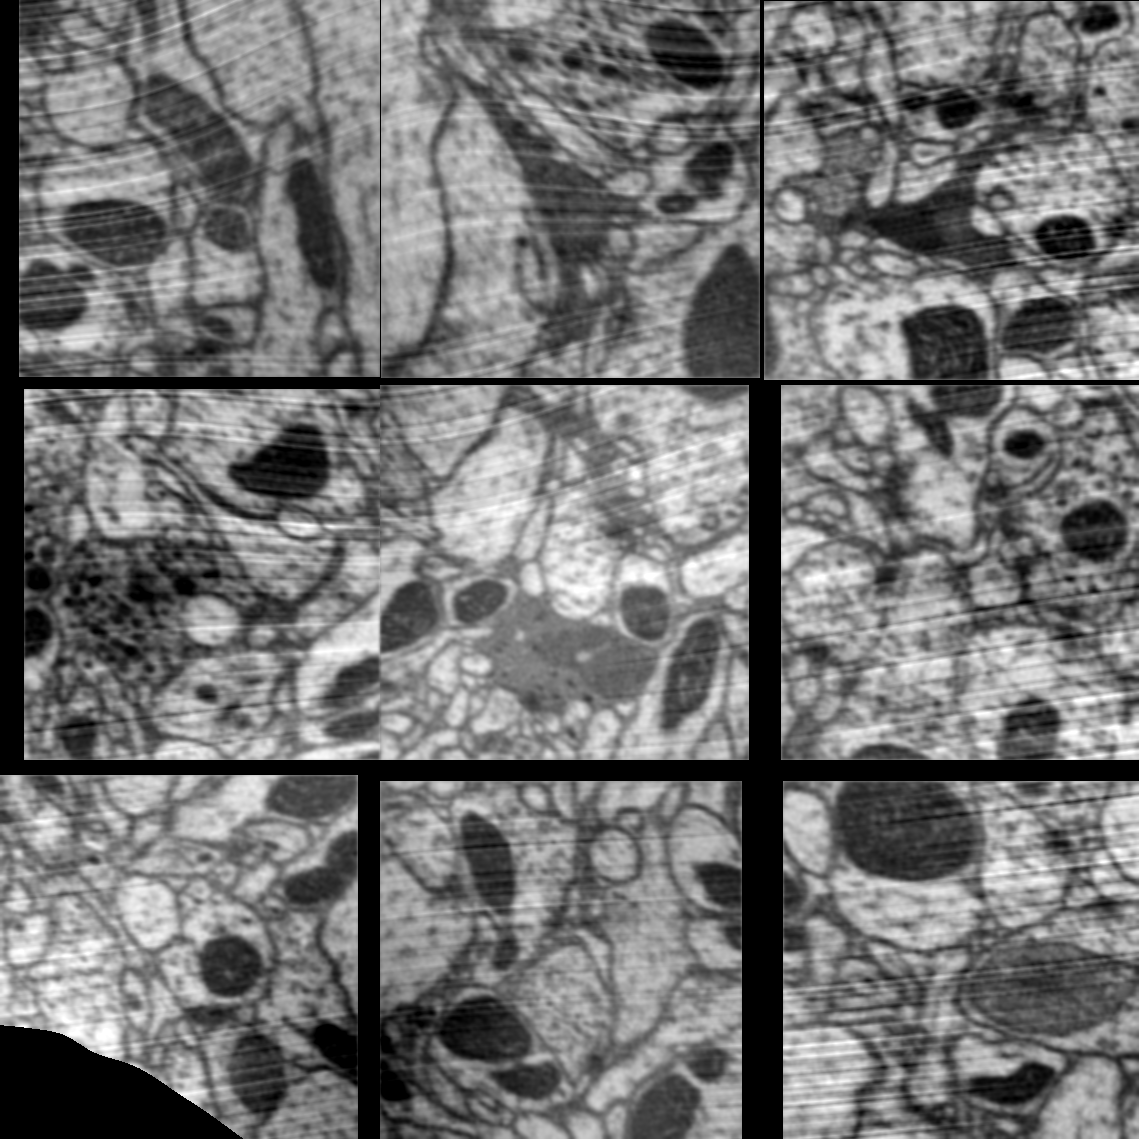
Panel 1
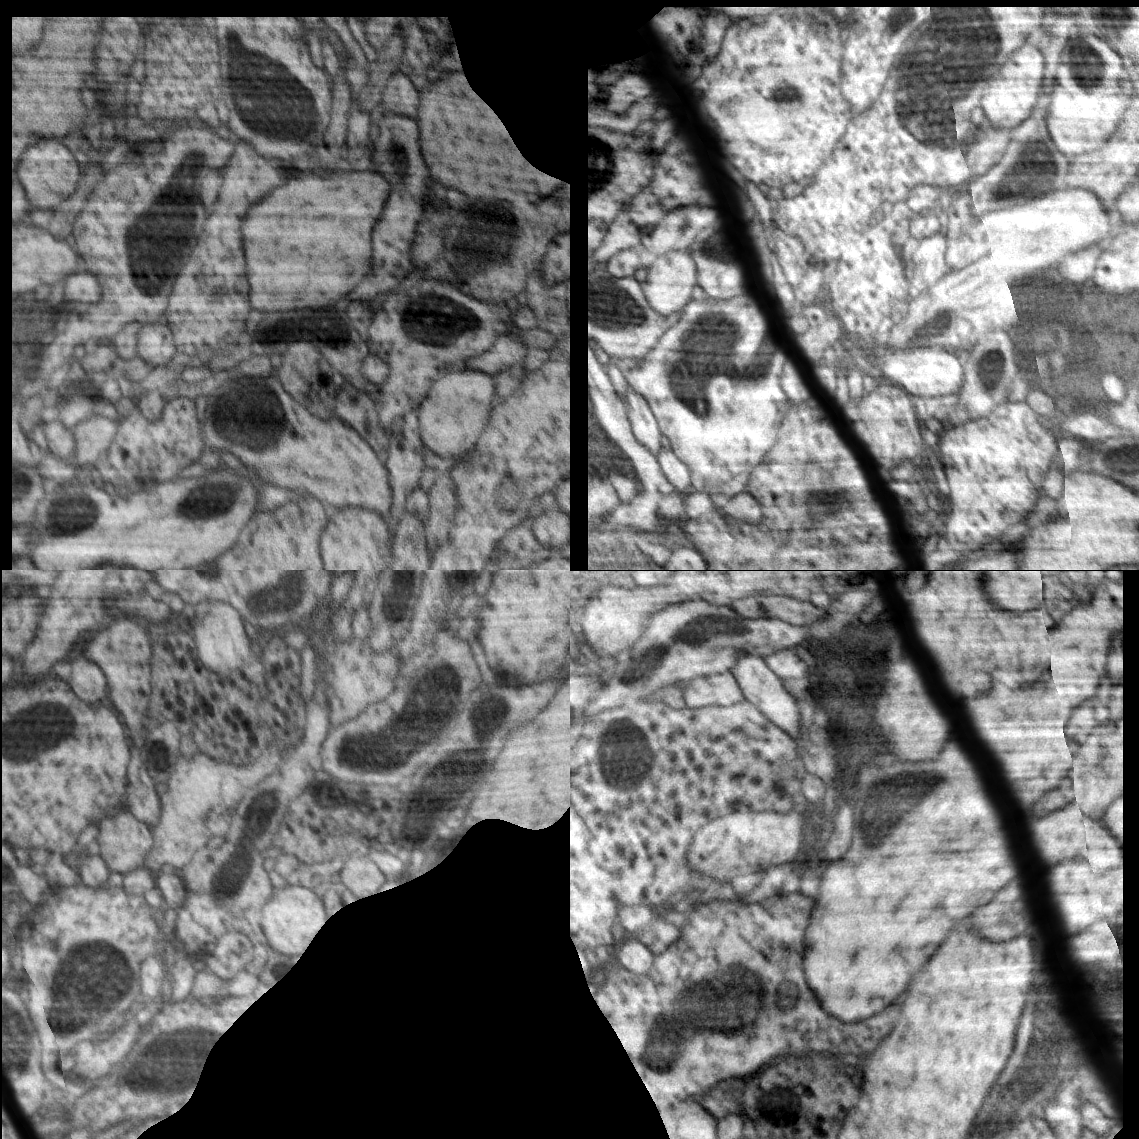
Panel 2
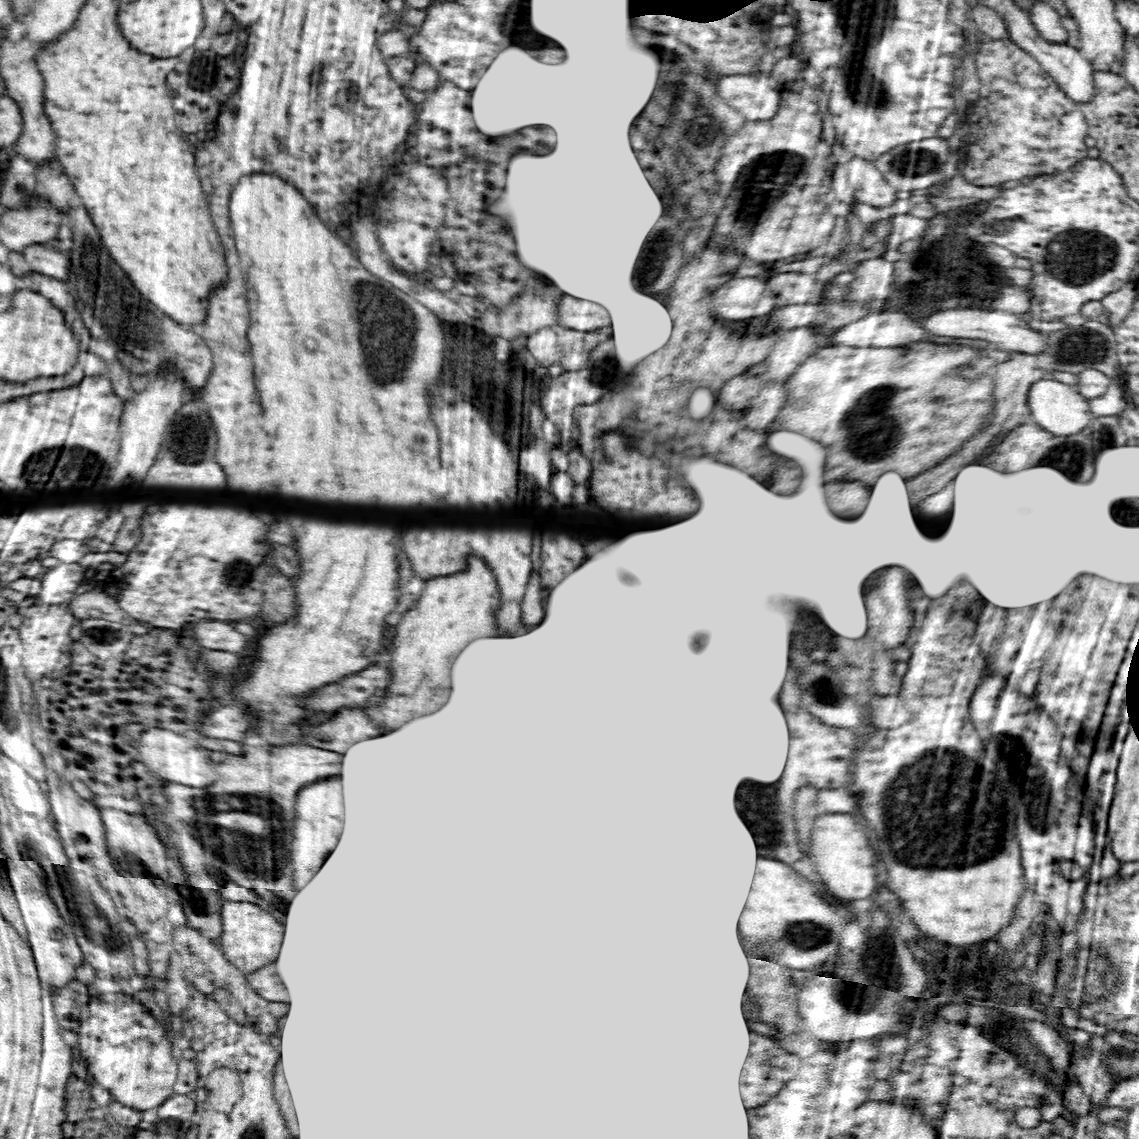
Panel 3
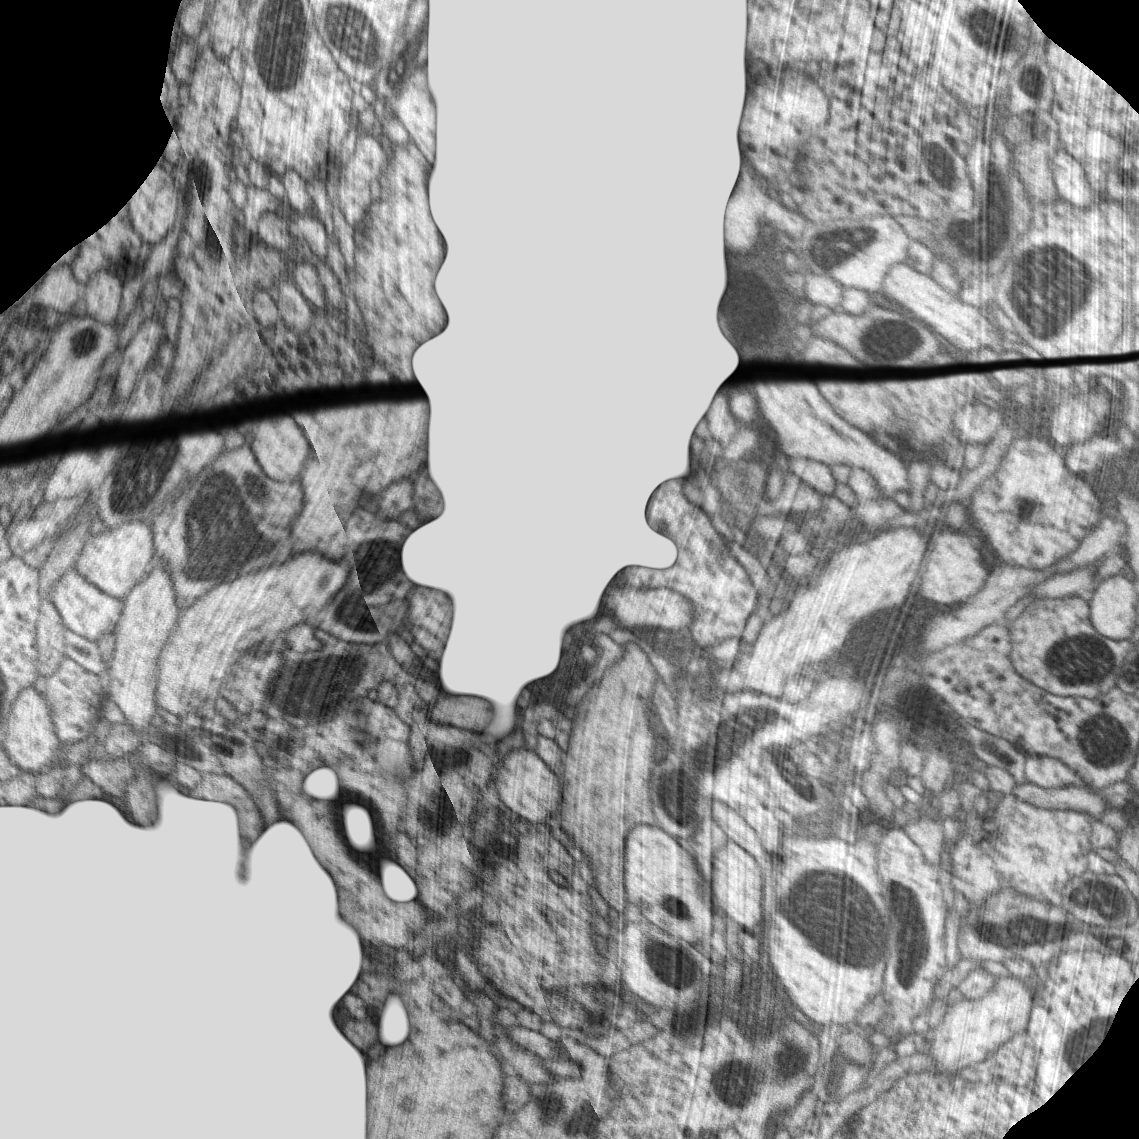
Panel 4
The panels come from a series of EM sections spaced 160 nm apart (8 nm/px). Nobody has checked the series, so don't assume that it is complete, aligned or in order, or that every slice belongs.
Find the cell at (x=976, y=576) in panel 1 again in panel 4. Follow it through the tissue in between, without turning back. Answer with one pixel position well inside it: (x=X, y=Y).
(x=1050, y=773)

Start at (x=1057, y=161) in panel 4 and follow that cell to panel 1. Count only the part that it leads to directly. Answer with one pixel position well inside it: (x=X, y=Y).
(x=816, y=37)

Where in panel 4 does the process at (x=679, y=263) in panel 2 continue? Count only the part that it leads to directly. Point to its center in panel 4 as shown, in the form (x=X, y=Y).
(x=1113, y=613)

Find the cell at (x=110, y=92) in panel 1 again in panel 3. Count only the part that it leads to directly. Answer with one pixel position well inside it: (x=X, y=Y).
(x=32, y=340)

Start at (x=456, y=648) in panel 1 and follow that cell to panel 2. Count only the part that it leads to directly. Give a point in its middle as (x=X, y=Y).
(x=94, y=435)

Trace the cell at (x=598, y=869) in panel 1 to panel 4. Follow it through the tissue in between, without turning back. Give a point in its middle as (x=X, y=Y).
(x=528, y=787)

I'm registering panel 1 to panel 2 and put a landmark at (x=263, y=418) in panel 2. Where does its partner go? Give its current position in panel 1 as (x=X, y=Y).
(x=284, y=793)

